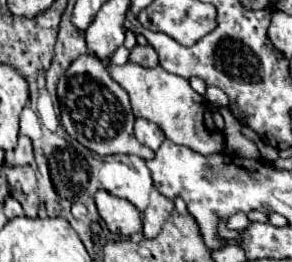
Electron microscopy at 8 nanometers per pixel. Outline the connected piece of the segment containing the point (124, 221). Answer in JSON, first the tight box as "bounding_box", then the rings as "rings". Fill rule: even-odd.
{"bounding_box":[95,190,141,238],"rings":[[[97,190],[95,204],[111,234],[129,238],[131,234],[141,232],[141,212],[129,200],[117,198],[105,190]]]}

